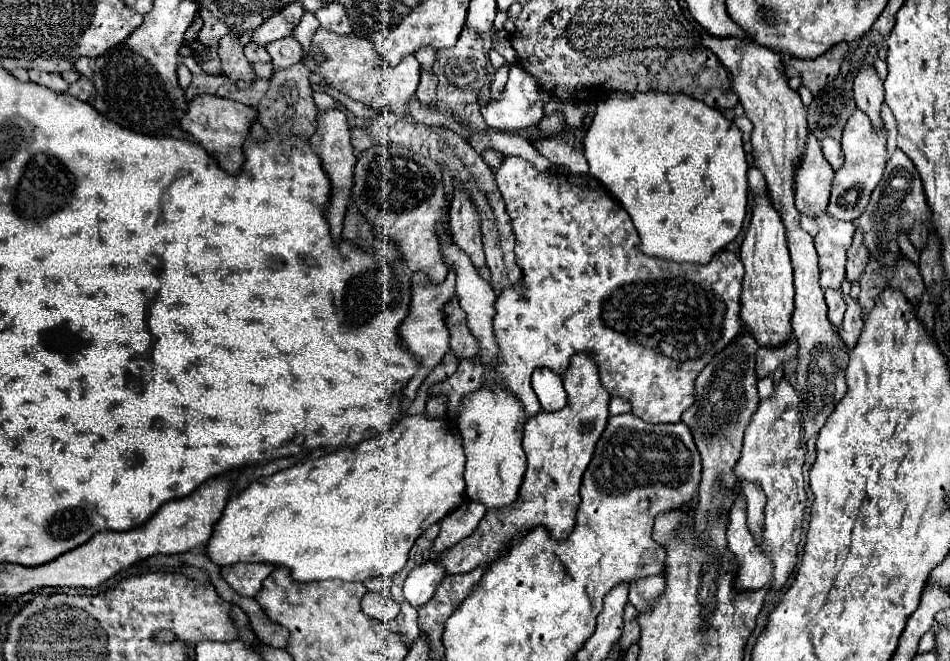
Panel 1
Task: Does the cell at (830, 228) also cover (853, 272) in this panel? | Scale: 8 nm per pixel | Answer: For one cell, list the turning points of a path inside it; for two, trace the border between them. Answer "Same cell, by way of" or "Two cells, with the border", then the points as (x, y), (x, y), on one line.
Two cells, with the border (845, 278), (847, 252), (851, 247), (855, 232), (857, 230)

